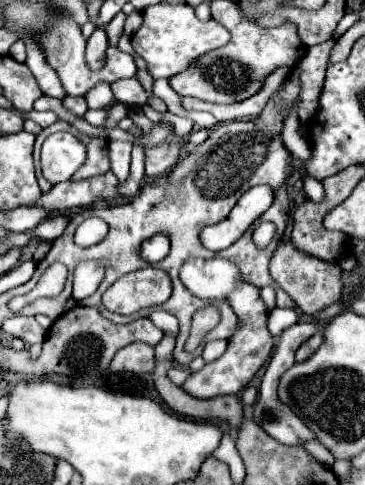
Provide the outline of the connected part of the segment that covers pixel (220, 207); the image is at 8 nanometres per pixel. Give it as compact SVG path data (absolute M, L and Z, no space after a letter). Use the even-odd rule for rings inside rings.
M330 39L324 43L316 45L316 47L310 47L306 57L298 63L298 69L300 69L300 81L302 81L302 93L300 97L292 102L288 109L278 111L276 109L276 95L268 101L264 113L254 119L254 121L230 121L230 123L220 123L216 129L210 129L208 133L208 139L202 143L202 155L196 159L194 167L190 173L186 173L180 181L168 181L168 175L164 177L158 177L156 181L152 183L146 183L140 193L126 205L116 205L116 207L106 207L106 209L90 209L90 211L84 211L80 215L76 215L68 227L66 227L66 233L62 233L62 237L58 237L56 241L52 241L52 249L50 253L38 263L36 267L36 279L44 273L44 269L56 261L64 263L68 267L68 281L64 285L64 291L58 295L58 297L52 297L52 299L36 299L34 303L26 305L18 315L38 315L38 313L44 313L50 317L52 313L52 319L56 319L60 313L62 313L62 303L64 303L64 295L70 295L72 293L72 271L74 267L78 265L78 261L86 261L86 259L102 259L102 261L108 261L106 265L106 277L104 277L104 283L98 287L98 291L92 295L92 297L86 297L84 305L88 307L98 307L100 313L112 321L112 323L130 323L138 317L146 317L148 313L152 313L154 309L144 309L144 311L138 311L134 315L128 315L128 317L120 317L116 313L110 313L108 309L102 307L102 293L122 275L130 273L130 271L138 271L138 269L144 269L146 265L150 265L148 261L144 261L140 257L140 245L142 241L146 241L150 235L156 235L156 233L168 233L170 235L170 241L172 241L172 247L170 247L170 253L166 259L154 263L154 267L160 267L164 269L170 277L172 277L172 285L174 285L174 291L172 291L172 297L162 305L164 311L172 313L178 317L180 321L180 335L176 339L176 349L174 349L174 359L182 365L188 365L196 355L202 353L206 341L214 341L214 339L230 339L236 329L240 327L240 319L234 317L234 311L230 309L230 305L226 301L216 301L214 305L218 307L220 311L220 323L206 335L204 343L192 351L192 353L186 353L184 351L184 343L190 335L190 323L192 323L192 315L194 311L206 307L206 303L202 303L198 297L194 297L180 281L178 277L178 271L182 267L182 263L188 259L188 257L226 257L226 259L232 259L238 267L240 267L240 273L242 273L242 279L246 279L248 283L256 285L256 287L266 287L266 285L272 285L274 291L276 291L276 299L278 299L278 307L296 307L296 303L280 289L278 283L272 281L270 273L268 273L268 263L270 263L270 257L272 253L276 251L284 231L286 231L286 225L288 225L288 217L290 217L290 201L288 201L288 193L286 193L286 181L288 177L292 175L292 159L290 159L290 153L286 151L286 147L282 145L282 141L278 139L280 137L280 129L282 129L282 123L285 121L288 113L297 107L297 113L300 113L300 121L306 123L318 109L318 97L320 97L320 91L322 91L322 83L324 83L324 73L326 73L326 67L328 67L328 55L332 51L335 42ZM254 185L270 185L274 189L274 205L262 213L254 223L252 227L234 243L230 245L228 249L224 251L208 251L204 249L204 245L200 243L200 229L206 227L206 225L214 225L222 219L228 217L228 213L232 211L232 207L236 205L236 201ZM88 217L100 217L108 223L108 235L104 241L100 241L98 245L92 245L92 247L80 247L74 243L74 231L76 227L88 219ZM262 221L272 221L276 223L276 237L274 241L270 243L268 249L260 251L256 249L254 241L252 241L252 231L262 223Z

